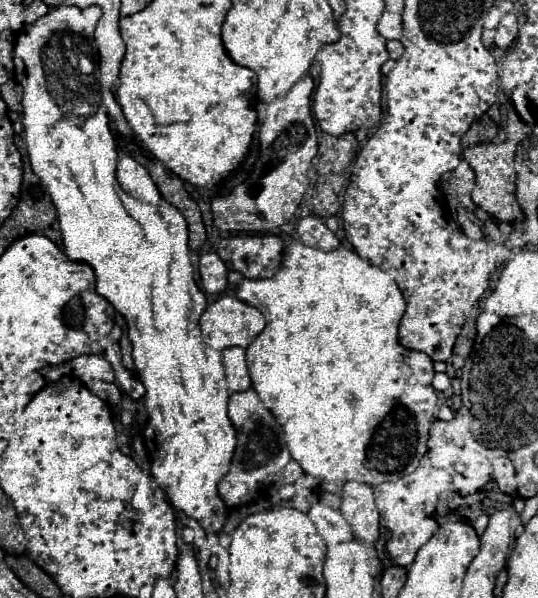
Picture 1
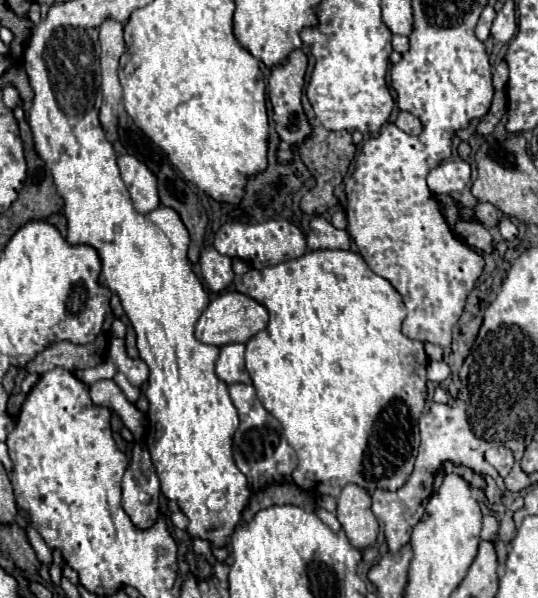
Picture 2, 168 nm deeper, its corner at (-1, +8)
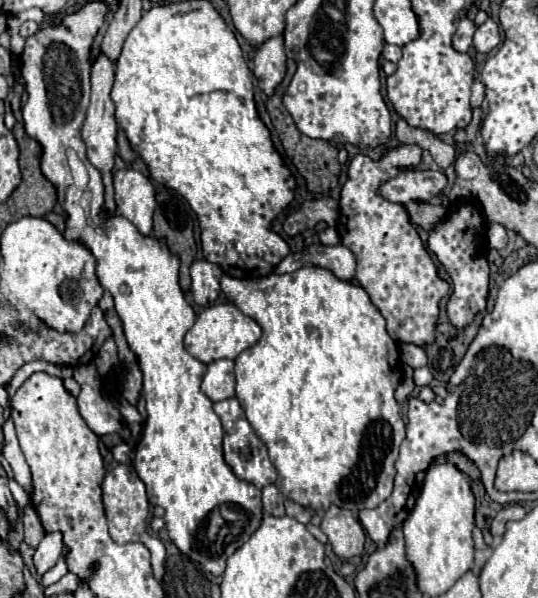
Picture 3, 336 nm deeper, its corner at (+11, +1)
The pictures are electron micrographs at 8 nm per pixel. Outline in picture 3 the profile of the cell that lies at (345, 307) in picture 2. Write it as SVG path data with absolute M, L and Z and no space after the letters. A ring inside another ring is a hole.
M314 265L300 267L298 271L288 273L288 275L270 275L266 281L264 279L236 279L236 277L224 275L220 283L228 301L232 301L244 315L252 317L262 327L260 341L236 357L236 399L242 405L252 429L268 447L268 457L278 471L278 479L274 485L282 491L286 499L302 507L310 507L314 511L326 511L330 505L338 505L342 509L354 511L354 517L356 517L358 511L380 505L392 493L394 473L396 473L394 461L398 455L398 447L404 439L404 421L400 417L400 405L394 399L394 391L398 383L402 381L402 361L400 361L398 345L386 333L386 321L380 315L380 311L374 307L374 303L370 301L368 293L354 283L336 279L328 269L314 267Z

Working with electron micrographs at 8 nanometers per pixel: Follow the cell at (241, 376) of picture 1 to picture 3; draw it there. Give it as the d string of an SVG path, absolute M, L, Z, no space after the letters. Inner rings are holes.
M220 359L208 365L208 371L202 379L202 391L210 401L224 401L234 397L234 361Z

